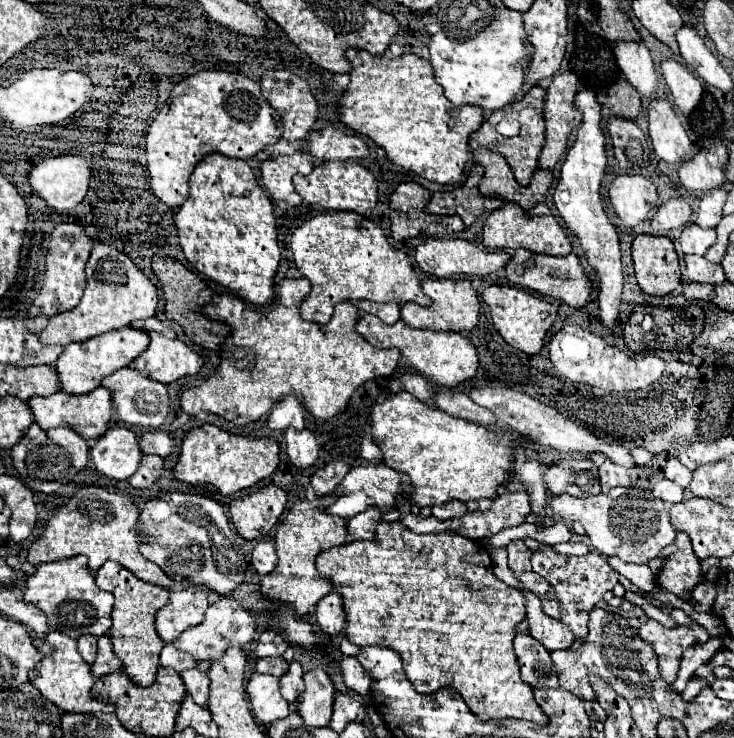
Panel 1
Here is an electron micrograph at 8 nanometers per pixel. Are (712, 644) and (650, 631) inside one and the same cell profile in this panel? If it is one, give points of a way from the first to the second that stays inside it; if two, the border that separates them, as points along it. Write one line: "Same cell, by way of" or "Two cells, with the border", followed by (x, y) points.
Two cells, with the border (672, 684), (677, 679), (684, 651), (692, 645), (705, 643), (709, 637)

